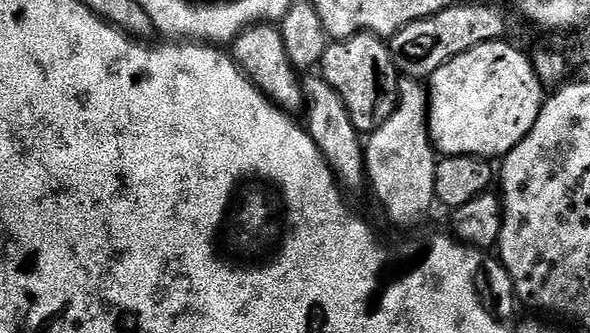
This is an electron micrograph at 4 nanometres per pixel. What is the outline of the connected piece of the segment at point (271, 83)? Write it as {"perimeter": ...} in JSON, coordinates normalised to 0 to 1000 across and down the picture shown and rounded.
{"perimeter":[[[453,63],[437,66],[431,78],[419,78],[392,129],[390,159],[422,240],[466,318],[473,318],[476,330],[490,336],[514,333],[517,327],[519,309],[515,303],[512,234],[510,225],[502,225],[507,222],[503,201],[495,195],[492,168],[485,162],[485,120],[478,120],[473,75]]]}

